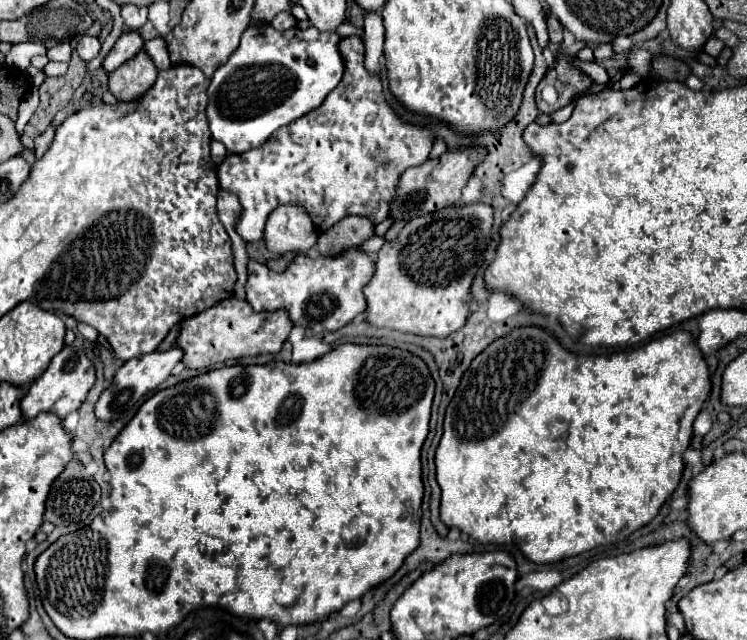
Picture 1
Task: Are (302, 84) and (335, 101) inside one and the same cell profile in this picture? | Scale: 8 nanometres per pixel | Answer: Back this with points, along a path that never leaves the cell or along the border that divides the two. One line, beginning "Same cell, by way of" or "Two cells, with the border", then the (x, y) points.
Two cells, with the border (292, 124), (299, 117), (305, 116), (305, 113), (318, 109), (323, 104), (325, 97), (337, 87), (343, 78), (345, 70), (343, 61)

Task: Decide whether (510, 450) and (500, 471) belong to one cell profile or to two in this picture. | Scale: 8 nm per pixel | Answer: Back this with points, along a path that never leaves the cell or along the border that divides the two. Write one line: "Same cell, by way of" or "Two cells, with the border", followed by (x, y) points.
Same cell, by way of (502, 461)

